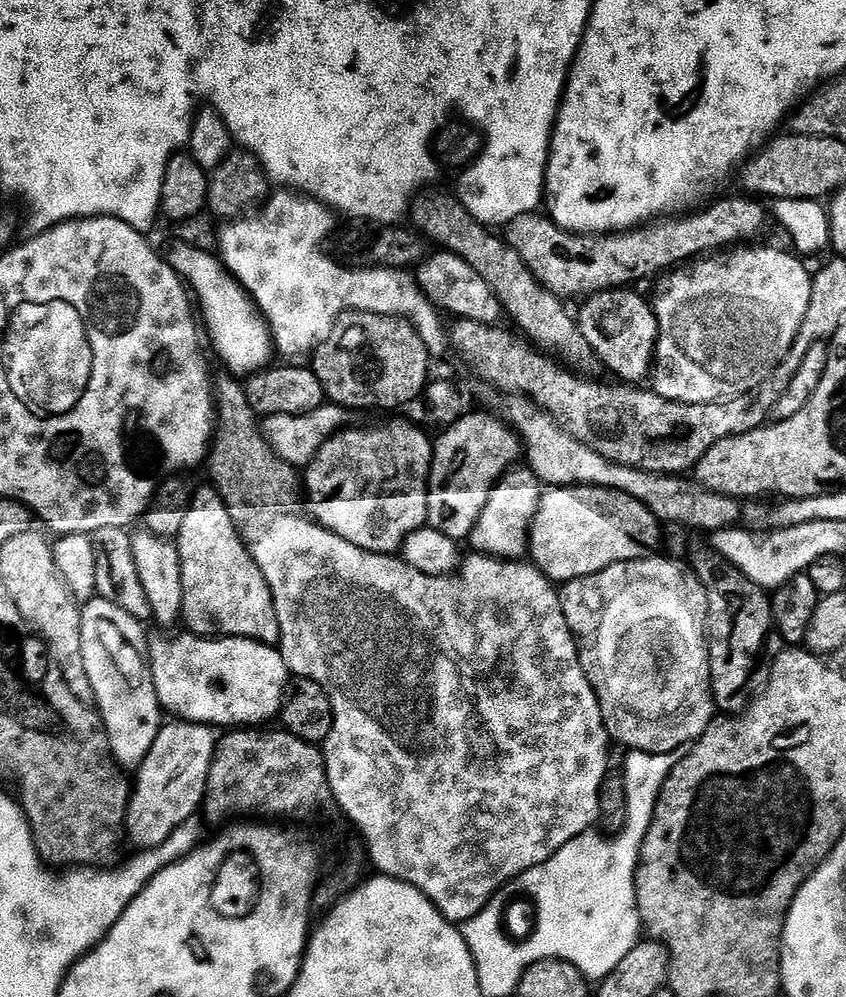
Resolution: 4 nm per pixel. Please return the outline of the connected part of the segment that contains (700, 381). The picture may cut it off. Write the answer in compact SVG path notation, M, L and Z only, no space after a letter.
M748 248L745 252L736 252L729 260L706 260L701 259L699 262L693 263L693 268L688 268L685 272L676 270L671 273L666 286L662 287L660 293L654 298L654 311L657 317L662 318L668 324L672 324L672 332L668 328L661 327L658 332L658 339L654 345L654 368L657 372L663 372L667 378L680 376L680 372L692 372L692 404L710 404L717 400L725 398L736 398L741 394L739 392L751 393L753 390L759 389L761 386L756 380L763 385L764 381L760 379L760 372L765 372L767 376L774 368L781 367L782 362L788 356L788 351L796 344L796 339L801 339L800 327L804 325L806 314L810 310L810 304L814 295L814 276L808 273L808 268L803 264L799 255L783 252L780 248Z

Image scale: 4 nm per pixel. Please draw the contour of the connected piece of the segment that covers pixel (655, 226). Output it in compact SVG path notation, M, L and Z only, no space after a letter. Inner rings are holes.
M726 198L700 214L694 214L688 218L674 216L663 219L666 220L664 222L658 220L638 229L629 229L627 232L574 233L553 224L551 219L539 220L538 217L539 215L536 214L528 214L517 219L514 224L517 234L528 239L524 248L522 247L524 262L545 288L550 289L556 297L563 300L638 284L638 276L643 276L646 280L651 279L654 274L666 269L669 271L688 258L692 260L703 255L702 252L706 250L720 248L742 238L748 238L760 231L766 222L766 212L763 206L748 198Z

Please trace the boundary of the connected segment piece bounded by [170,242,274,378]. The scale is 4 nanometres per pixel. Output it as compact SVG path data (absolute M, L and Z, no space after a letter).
M178 242L172 248L170 263L180 273L186 262L186 274L190 274L186 282L194 282L191 291L198 299L198 306L208 308L208 313L203 318L212 318L211 329L219 333L220 356L228 363L232 374L244 378L244 375L247 377L249 374L255 374L273 363L274 336L270 331L269 321L261 315L257 305L249 299L245 289L233 279L229 269L213 253L212 256L206 249L201 248L199 243L190 242L190 250L188 250L188 242Z

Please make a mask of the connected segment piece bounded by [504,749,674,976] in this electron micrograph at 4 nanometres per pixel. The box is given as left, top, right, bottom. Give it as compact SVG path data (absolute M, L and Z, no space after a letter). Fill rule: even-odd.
M631 749L628 755L632 771L624 782L626 805L622 820L625 822L620 832L608 836L598 828L591 828L568 842L546 862L524 871L512 883L517 900L509 906L507 904L504 926L510 930L512 940L524 947L524 960L531 966L544 960L571 959L587 967L592 966L605 976L620 966L622 959L639 943L642 921L637 907L636 872L640 867L646 834L653 824L656 802L660 800L660 791L674 764L667 753L659 751ZM533 911L538 912L540 917L536 919Z

